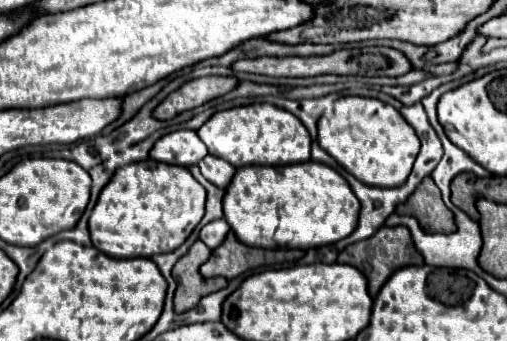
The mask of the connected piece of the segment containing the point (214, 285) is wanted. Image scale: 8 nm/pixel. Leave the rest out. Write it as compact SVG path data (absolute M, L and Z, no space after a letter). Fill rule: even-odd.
M195 241L187 255L183 255L175 263L173 279L177 281L175 291L175 311L185 313L193 309L203 295L209 295L213 291L219 291L227 287L227 279L215 277L215 279L203 279L199 273L199 267L203 261L207 261L211 255L211 249L203 241Z

